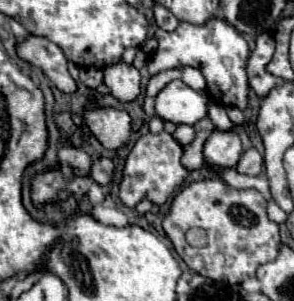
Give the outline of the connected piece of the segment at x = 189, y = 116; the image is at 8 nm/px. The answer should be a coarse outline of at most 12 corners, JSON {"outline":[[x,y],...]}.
{"outline":[[182,79],[170,81],[154,111],[170,123],[198,123],[208,109],[206,95]]}

